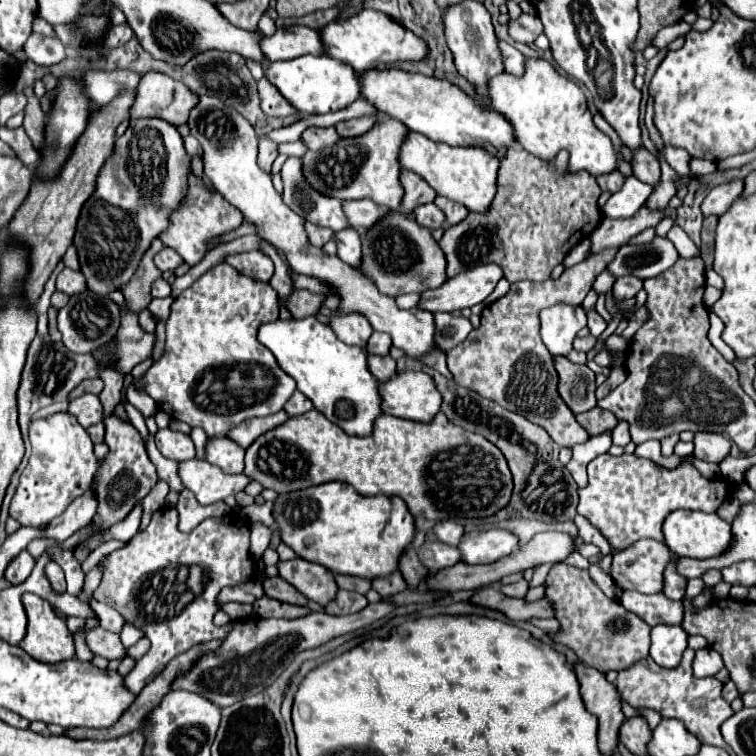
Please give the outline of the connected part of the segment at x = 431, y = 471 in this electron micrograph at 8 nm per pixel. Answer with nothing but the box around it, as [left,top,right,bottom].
[244,409,512,521]

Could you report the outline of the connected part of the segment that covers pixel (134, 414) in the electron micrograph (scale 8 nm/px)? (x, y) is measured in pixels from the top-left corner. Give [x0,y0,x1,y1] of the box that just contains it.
[121,398,149,443]

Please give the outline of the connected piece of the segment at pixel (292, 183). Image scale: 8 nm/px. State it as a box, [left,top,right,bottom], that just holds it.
[280,157,348,231]

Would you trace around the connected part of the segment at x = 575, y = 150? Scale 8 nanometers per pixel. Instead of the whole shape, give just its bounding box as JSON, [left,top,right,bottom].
[488,57,616,175]

